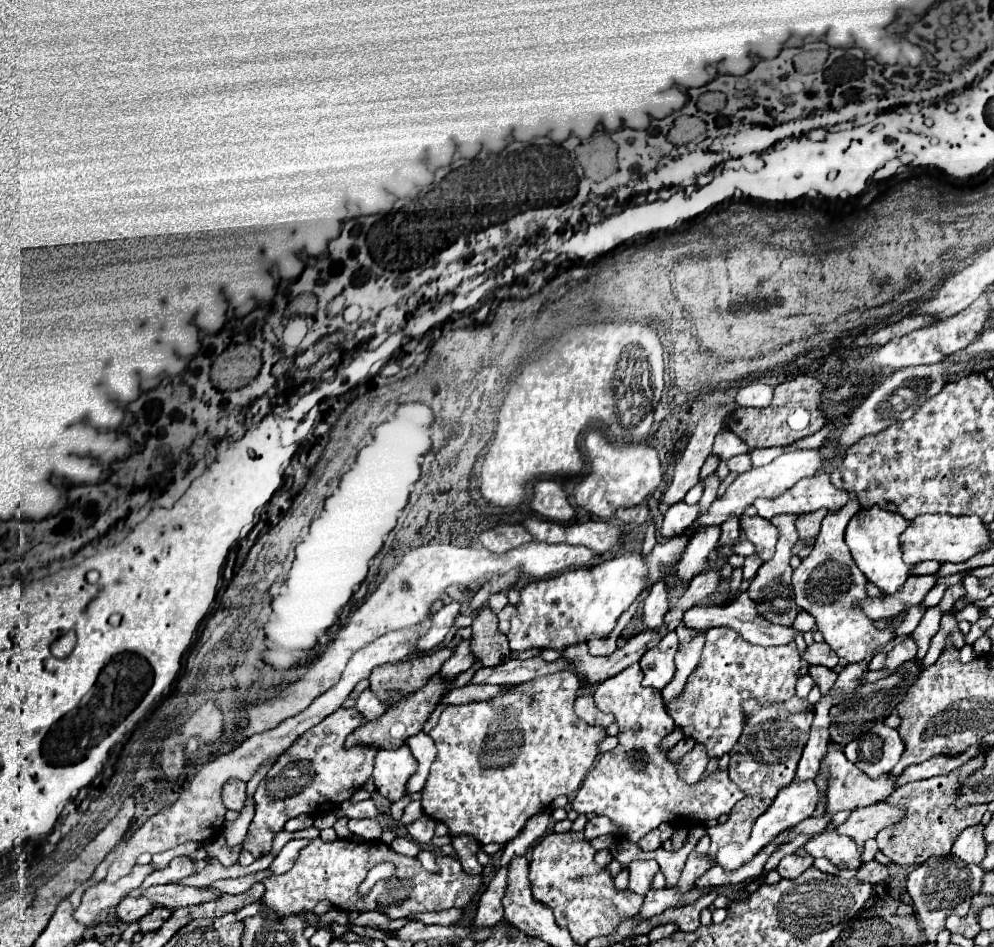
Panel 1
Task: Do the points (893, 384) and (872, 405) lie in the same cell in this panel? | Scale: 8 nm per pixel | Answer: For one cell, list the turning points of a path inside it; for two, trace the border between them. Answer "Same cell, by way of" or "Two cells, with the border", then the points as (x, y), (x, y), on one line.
Same cell, by way of (872, 403)

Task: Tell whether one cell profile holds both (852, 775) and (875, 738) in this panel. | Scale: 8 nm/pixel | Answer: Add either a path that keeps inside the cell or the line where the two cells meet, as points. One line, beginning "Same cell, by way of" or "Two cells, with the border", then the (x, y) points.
Two cells, with the border (842, 747), (844, 755), (858, 769), (866, 772), (866, 775), (876, 778), (892, 772)

